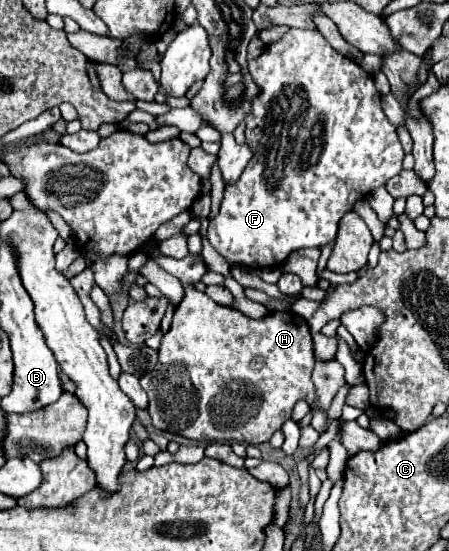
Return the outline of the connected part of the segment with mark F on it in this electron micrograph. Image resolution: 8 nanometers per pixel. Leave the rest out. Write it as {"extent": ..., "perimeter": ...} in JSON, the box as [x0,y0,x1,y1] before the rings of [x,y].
{"extent":[208,28,404,268],"perimeter":[[[290,28],[258,58],[250,60],[248,70],[260,88],[250,118],[246,118],[246,144],[252,150],[252,160],[238,182],[226,186],[220,212],[208,226],[208,242],[228,266],[266,268],[282,264],[294,250],[324,248],[334,242],[338,222],[352,210],[354,202],[400,174],[404,150],[394,124],[382,112],[380,92],[372,76],[336,52],[318,28]]]}

